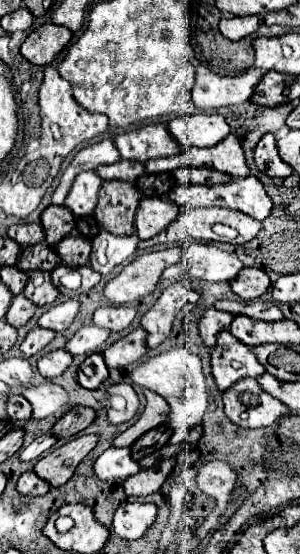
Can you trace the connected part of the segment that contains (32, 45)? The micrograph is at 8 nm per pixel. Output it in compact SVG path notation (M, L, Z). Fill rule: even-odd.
M49 21L29 33L21 45L21 55L33 65L49 65L71 41L71 37L73 33L69 29Z

